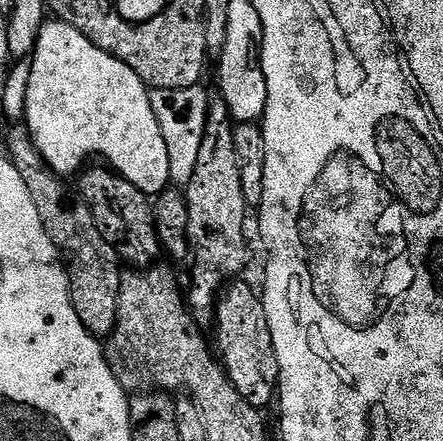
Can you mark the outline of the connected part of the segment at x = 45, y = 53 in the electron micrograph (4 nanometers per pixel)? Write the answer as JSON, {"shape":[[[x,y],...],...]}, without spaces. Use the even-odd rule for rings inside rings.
{"shape":[[[57,19],[47,20],[39,31],[29,63],[24,125],[52,172],[66,179],[69,173],[77,174],[89,157],[103,157],[109,168],[142,193],[166,192],[171,184],[168,148],[153,113],[151,90],[136,71]]]}

